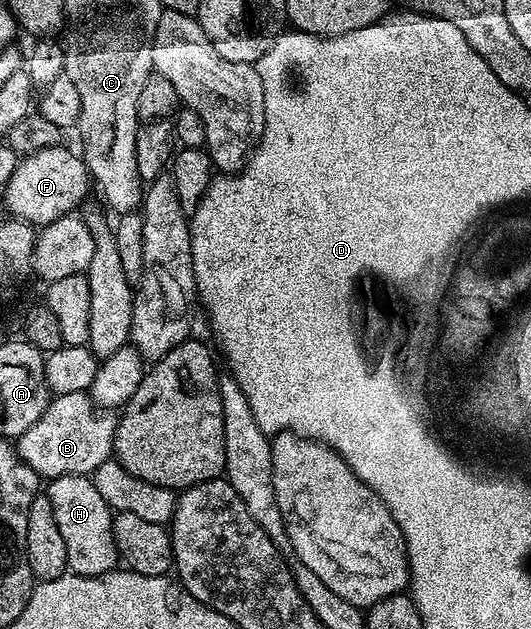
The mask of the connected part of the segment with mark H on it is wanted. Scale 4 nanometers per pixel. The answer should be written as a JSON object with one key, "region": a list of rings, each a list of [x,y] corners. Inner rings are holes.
{"region":[[[65,475],[49,480],[44,493],[52,501],[52,513],[56,517],[56,525],[60,529],[60,534],[64,536],[64,546],[68,552],[68,571],[71,575],[83,575],[84,577],[96,577],[97,575],[107,575],[109,571],[115,570],[119,566],[118,550],[116,541],[112,537],[112,521],[114,515],[110,507],[100,497],[100,492],[96,490],[93,478],[85,475]]]}

